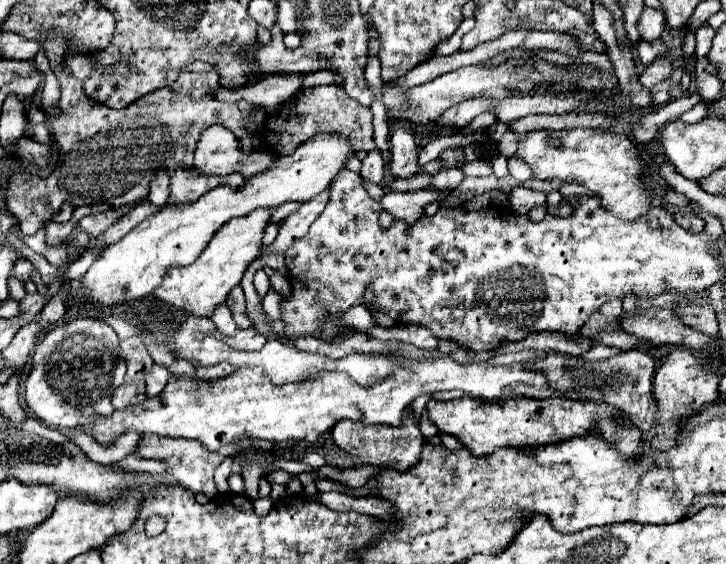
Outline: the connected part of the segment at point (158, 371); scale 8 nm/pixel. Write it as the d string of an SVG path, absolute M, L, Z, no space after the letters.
M155 364L151 368L151 372L147 374L147 396L157 396L159 392L163 392L169 376L171 376L171 372L165 366Z

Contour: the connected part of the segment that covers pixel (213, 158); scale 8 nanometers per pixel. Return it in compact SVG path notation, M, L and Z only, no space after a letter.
M209 126L203 130L197 150L195 150L195 168L203 174L229 174L237 170L243 178L251 178L259 172L269 170L275 164L275 158L267 152L241 152L233 132L223 126Z

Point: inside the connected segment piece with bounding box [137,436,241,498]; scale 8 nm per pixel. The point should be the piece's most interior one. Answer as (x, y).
(191, 466)

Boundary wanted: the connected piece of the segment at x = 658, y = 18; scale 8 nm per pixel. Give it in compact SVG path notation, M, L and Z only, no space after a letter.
M645 8L639 22L637 22L641 40L645 42L655 42L661 38L663 32L663 12L661 10L653 10L653 8Z

